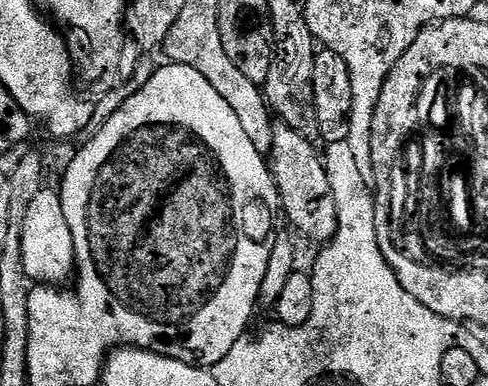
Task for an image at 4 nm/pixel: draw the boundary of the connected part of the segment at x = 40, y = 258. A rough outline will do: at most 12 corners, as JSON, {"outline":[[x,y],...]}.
{"outline":[[44,186],[29,205],[21,251],[36,285],[75,271],[73,230]]}

